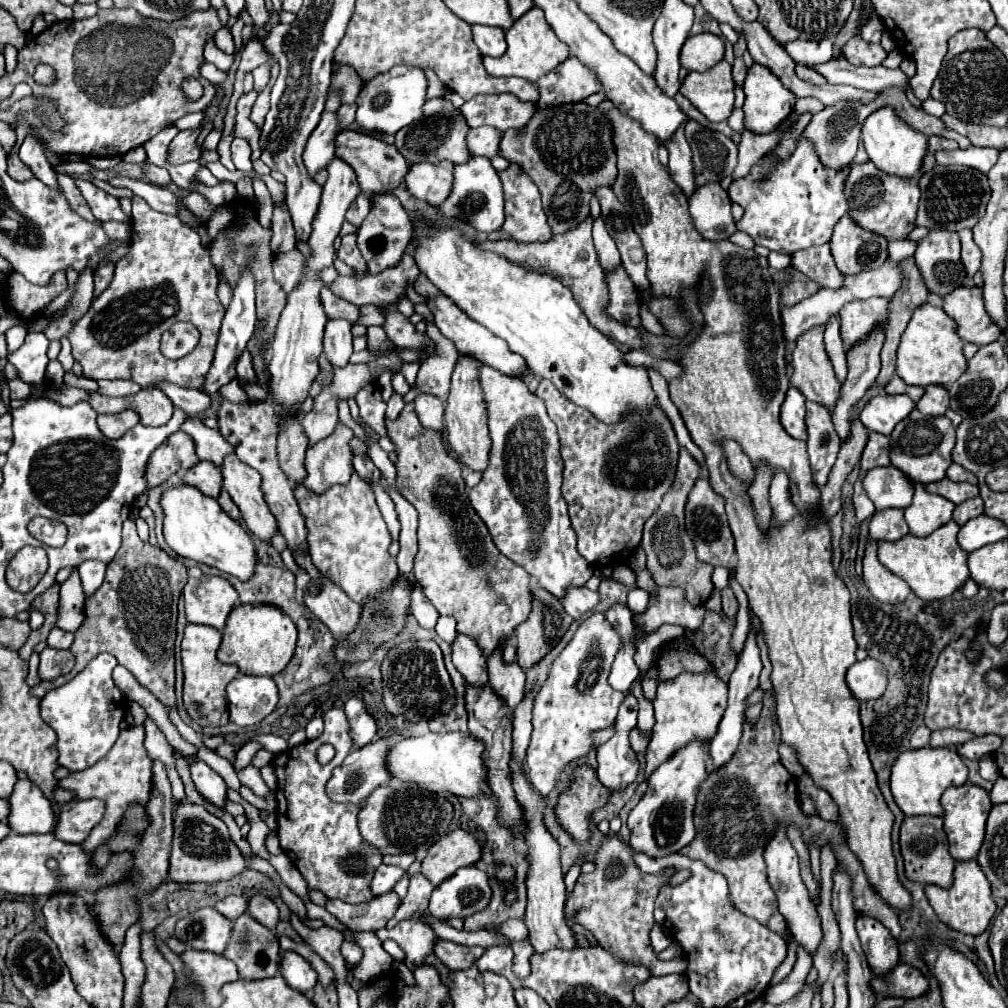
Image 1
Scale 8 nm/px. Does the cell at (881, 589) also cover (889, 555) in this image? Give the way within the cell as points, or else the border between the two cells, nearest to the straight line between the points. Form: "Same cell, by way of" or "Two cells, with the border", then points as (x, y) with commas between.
Two cells, with the border (878, 541), (878, 559), (881, 561), (881, 564), (893, 572), (895, 576), (905, 580), (911, 587), (913, 594)

